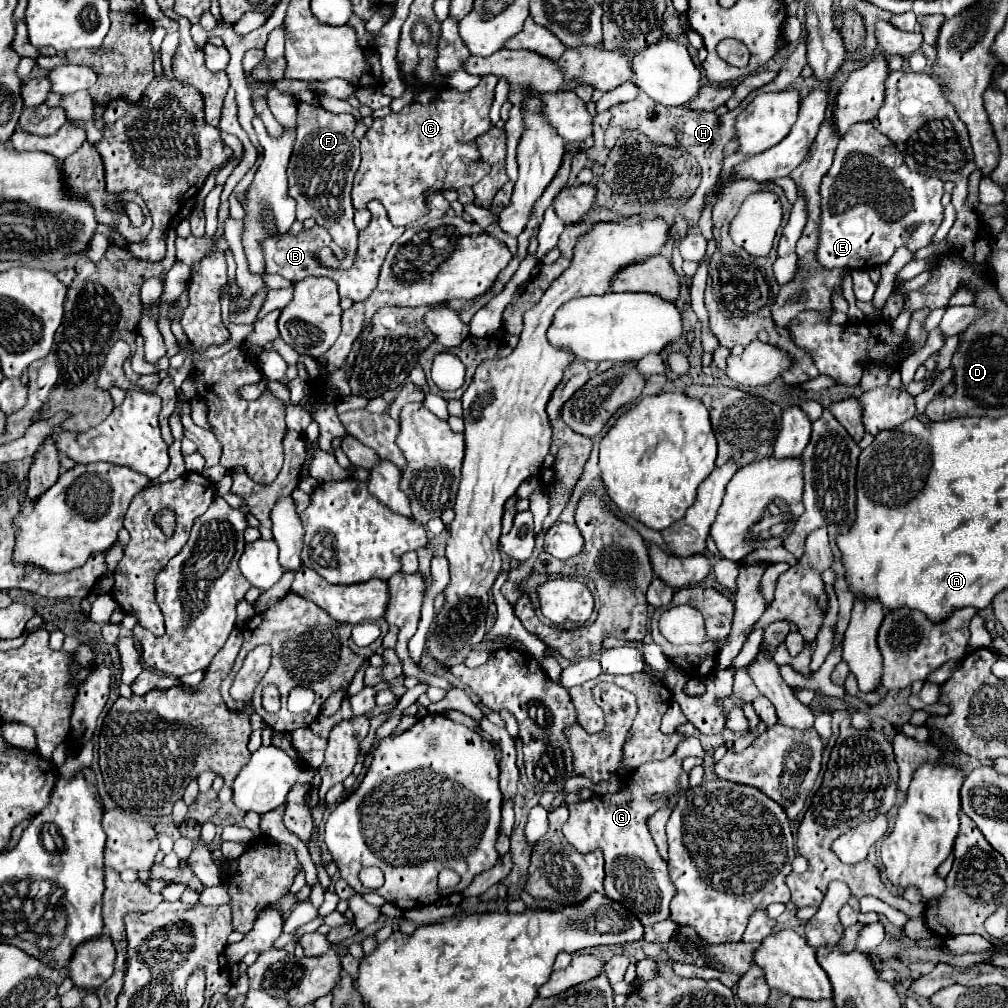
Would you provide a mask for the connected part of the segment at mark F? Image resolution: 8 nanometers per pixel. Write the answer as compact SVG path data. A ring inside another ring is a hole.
M300 102L296 146L288 164L288 192L298 202L296 218L314 218L318 226L324 226L332 240L346 252L346 266L354 264L358 248L358 228L354 226L350 198L352 178L360 166L360 142L352 134L354 126L352 114L332 114Z

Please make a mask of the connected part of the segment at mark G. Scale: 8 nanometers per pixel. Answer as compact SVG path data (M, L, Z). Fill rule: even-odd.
M684 738L676 752L670 758L648 762L636 768L626 788L618 794L602 794L592 796L584 800L582 804L570 804L570 818L564 824L562 832L566 840L576 850L596 850L600 848L604 852L606 860L606 878L604 878L604 890L612 900L622 902L644 926L662 922L670 916L670 900L672 894L676 894L672 880L668 878L668 864L658 854L658 848L646 828L646 820L650 814L654 814L658 808L666 804L666 800L650 802L648 796L652 794L672 794L676 790L688 788L688 774L682 770L682 760L686 756L704 756L704 750L700 746L698 738Z

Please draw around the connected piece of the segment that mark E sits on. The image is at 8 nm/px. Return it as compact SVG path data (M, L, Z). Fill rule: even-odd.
M858 122L856 126L850 126L848 128L848 134L844 134L838 142L838 148L836 148L836 154L834 154L834 164L832 168L826 172L826 176L822 178L822 184L820 184L820 196L822 196L822 212L820 212L820 246L816 250L816 260L820 262L820 266L826 266L826 268L844 268L844 270L866 270L866 268L872 268L872 266L880 266L880 262L888 262L890 256L894 254L896 248L900 246L906 246L910 252L916 252L924 246L930 244L932 240L932 234L938 230L938 226L942 224L942 218L944 218L944 208L940 204L940 198L942 198L942 182L938 178L932 178L932 176L926 176L926 174L918 174L918 172L912 172L908 170L908 166L904 164L904 158L900 154L900 150L896 150L896 146L884 136L880 134L872 122ZM910 226L916 226L914 232L910 232L908 228Z

